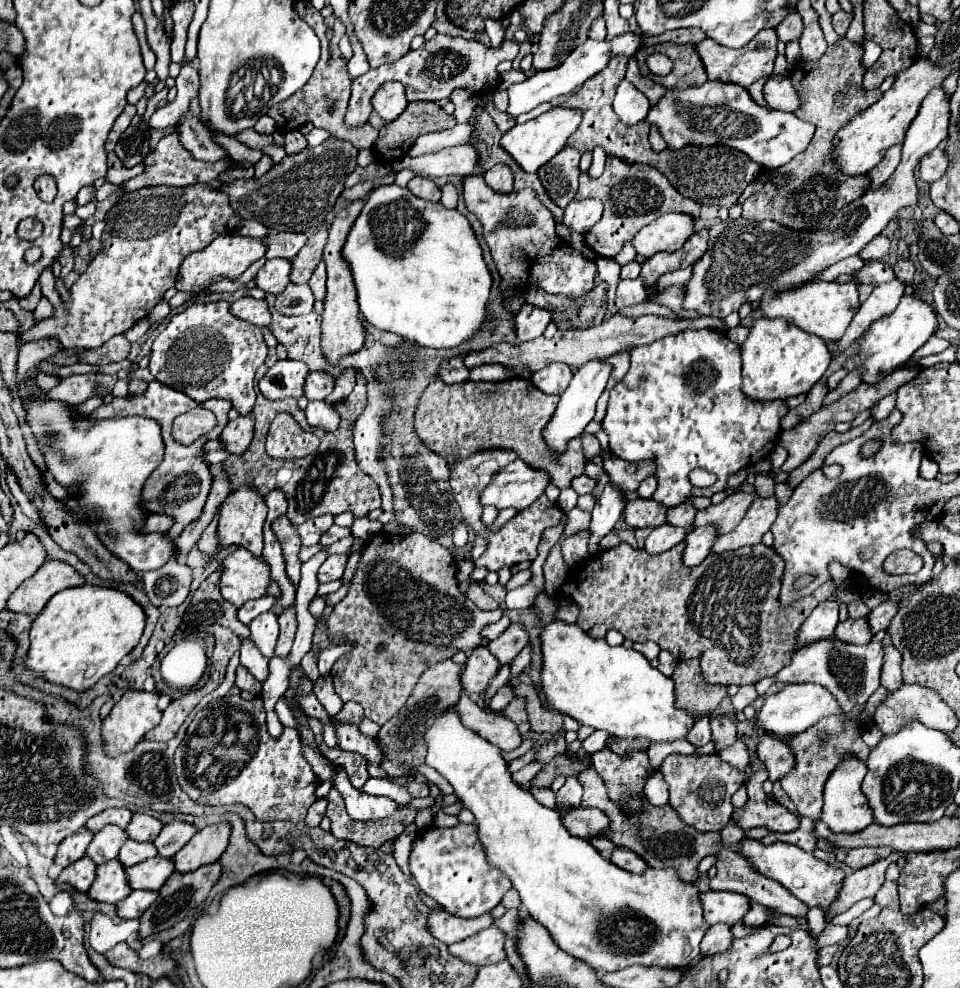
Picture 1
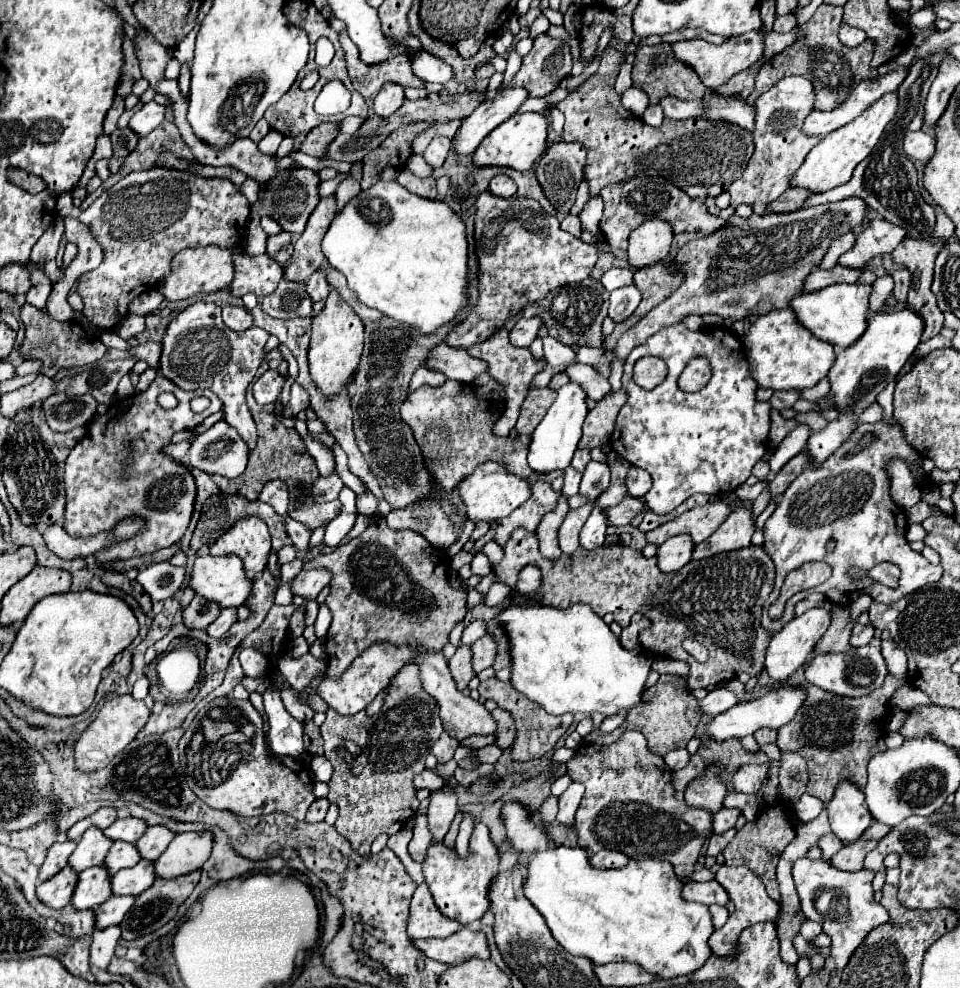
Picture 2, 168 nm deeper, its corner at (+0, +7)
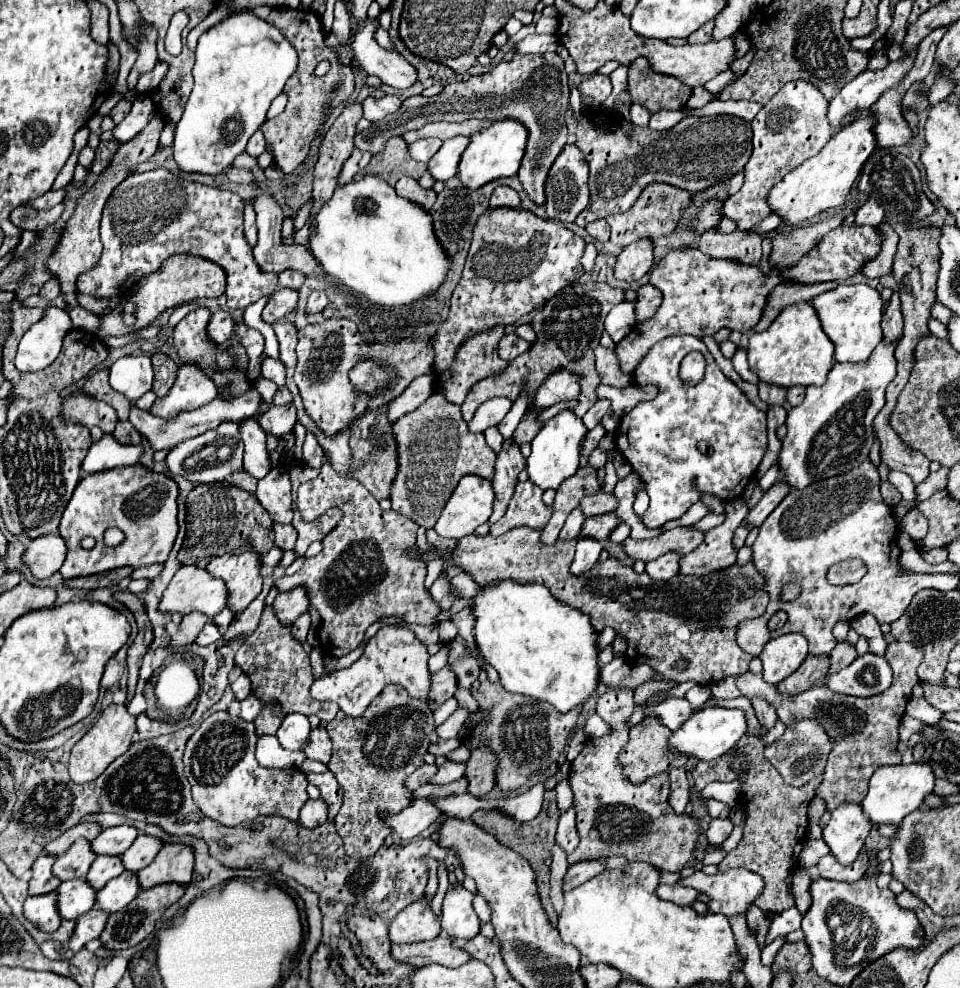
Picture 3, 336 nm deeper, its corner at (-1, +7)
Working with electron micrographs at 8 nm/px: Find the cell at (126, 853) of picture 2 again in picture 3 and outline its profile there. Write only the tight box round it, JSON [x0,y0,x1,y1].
[86,857,124,889]

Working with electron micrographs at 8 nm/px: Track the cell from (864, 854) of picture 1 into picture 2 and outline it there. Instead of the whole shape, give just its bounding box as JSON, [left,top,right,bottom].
[829,841,875,871]

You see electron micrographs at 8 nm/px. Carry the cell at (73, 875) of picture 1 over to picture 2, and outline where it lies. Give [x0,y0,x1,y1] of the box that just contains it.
[35,867,77,909]

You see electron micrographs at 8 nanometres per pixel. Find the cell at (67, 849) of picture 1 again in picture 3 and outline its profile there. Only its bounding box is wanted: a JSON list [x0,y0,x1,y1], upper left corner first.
[28,853,60,895]

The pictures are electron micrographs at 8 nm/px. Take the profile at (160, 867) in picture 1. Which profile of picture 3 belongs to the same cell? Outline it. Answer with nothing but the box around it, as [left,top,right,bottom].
[96,871,140,913]

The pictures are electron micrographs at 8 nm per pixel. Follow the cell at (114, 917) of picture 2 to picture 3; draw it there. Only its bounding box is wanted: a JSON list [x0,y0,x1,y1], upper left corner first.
[68,909,108,951]

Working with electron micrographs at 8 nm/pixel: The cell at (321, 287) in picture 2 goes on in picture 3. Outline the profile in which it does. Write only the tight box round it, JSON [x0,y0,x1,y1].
[306,291,328,313]

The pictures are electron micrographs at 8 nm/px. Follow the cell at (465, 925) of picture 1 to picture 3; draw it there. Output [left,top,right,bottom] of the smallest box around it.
[390,897,442,943]

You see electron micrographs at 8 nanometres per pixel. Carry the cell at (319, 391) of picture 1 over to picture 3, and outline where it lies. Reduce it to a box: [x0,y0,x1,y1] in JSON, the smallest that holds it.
[258,403,296,437]

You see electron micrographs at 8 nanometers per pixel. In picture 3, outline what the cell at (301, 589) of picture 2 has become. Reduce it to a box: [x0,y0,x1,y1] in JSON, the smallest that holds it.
[272,585,310,623]

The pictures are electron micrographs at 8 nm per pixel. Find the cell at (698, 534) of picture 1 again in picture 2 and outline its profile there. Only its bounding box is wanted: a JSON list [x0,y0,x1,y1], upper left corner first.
[657,537,691,573]

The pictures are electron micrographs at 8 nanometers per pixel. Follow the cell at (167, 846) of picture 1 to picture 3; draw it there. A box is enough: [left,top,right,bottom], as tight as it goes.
[122,835,164,871]

